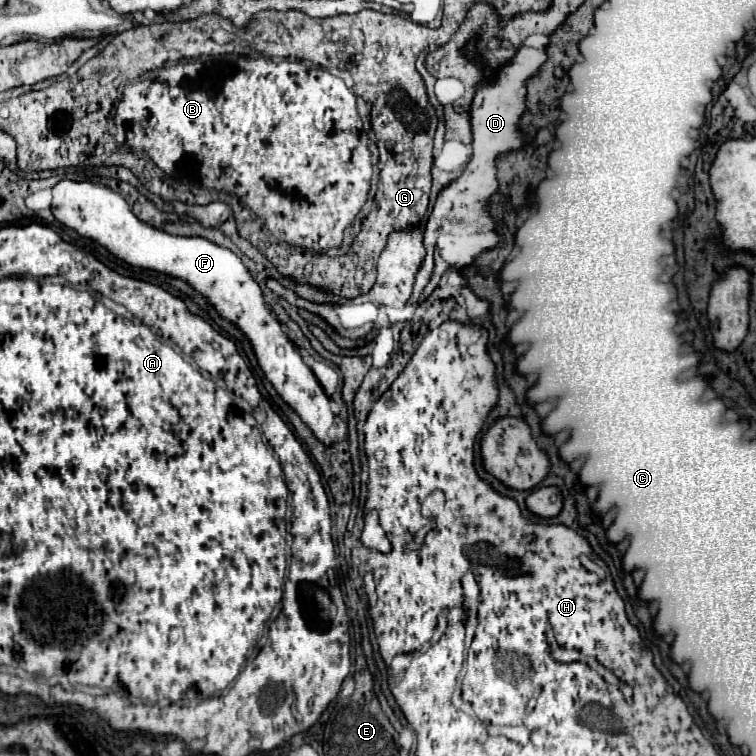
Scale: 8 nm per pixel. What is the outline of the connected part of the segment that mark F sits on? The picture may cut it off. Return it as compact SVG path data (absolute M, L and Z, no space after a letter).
M62 179L52 187L52 195L54 217L66 227L74 229L78 235L100 243L112 255L134 267L144 265L144 269L184 279L196 291L206 295L224 319L236 323L246 333L266 379L274 385L280 397L302 417L302 421L312 429L312 433L322 445L334 445L332 435L328 435L328 431L334 425L334 413L330 409L328 395L320 387L312 369L302 361L292 339L284 333L272 307L264 301L260 285L254 281L250 271L232 251L204 237L170 235L164 229L148 225L146 221L134 215L134 211L120 193L100 183Z

